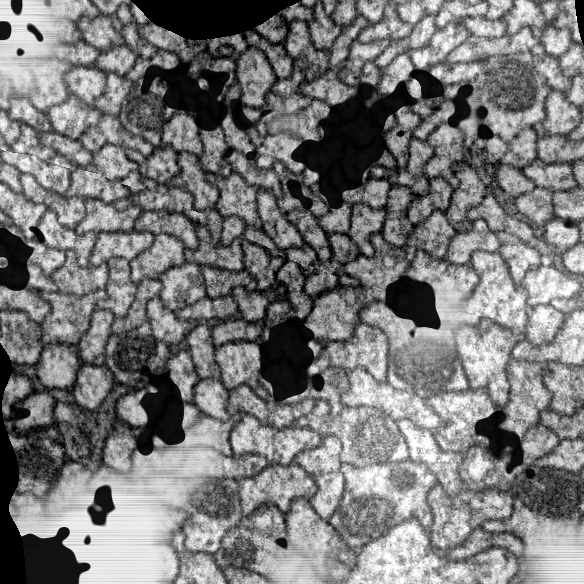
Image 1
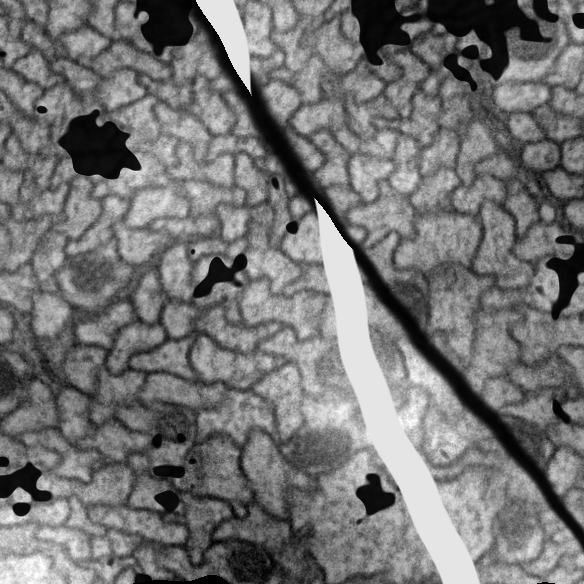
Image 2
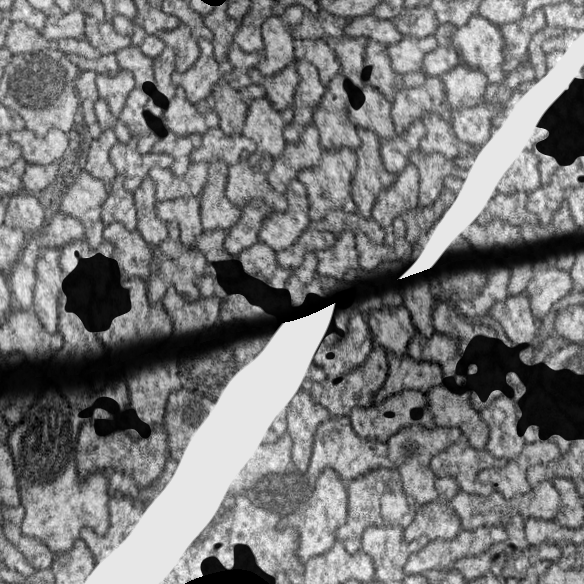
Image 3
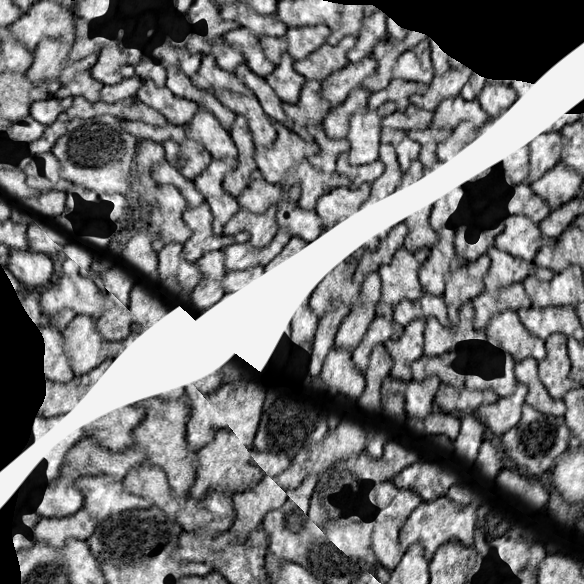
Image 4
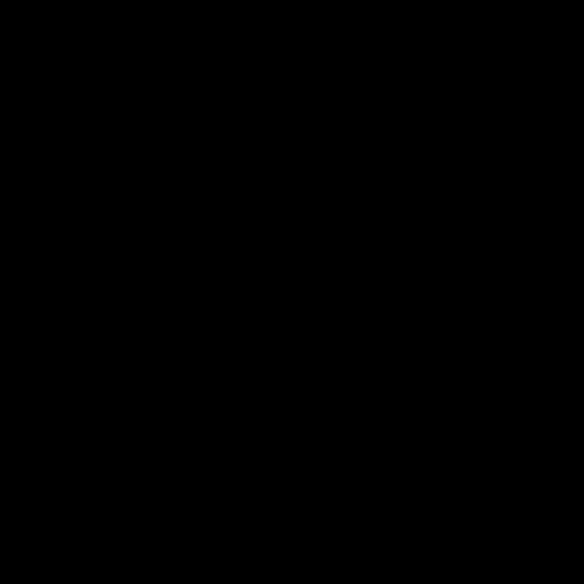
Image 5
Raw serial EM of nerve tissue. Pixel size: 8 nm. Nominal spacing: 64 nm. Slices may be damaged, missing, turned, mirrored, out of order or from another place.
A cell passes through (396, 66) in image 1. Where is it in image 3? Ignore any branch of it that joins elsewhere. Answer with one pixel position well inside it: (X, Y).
(130, 59)

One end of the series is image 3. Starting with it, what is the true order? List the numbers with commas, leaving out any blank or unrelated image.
3, 2, 4, 1

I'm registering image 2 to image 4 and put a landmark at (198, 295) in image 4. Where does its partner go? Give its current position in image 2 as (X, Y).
(412, 177)

